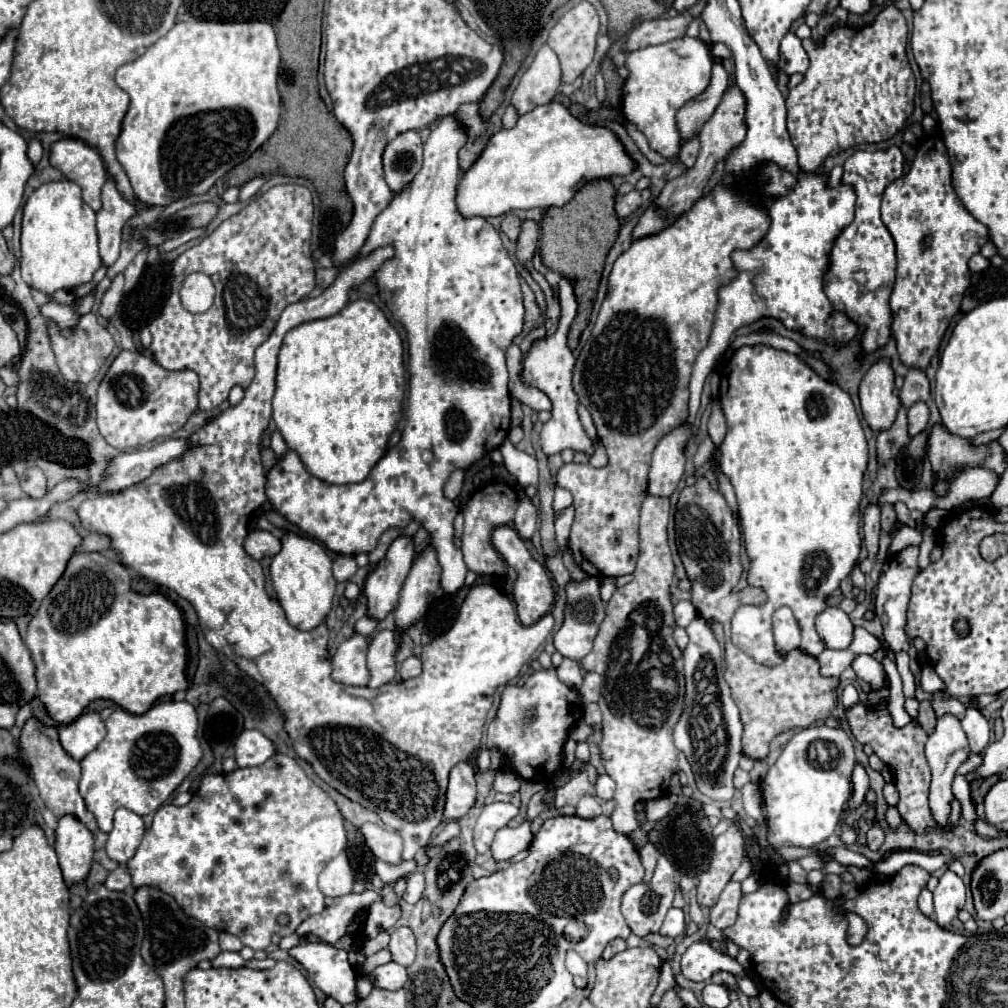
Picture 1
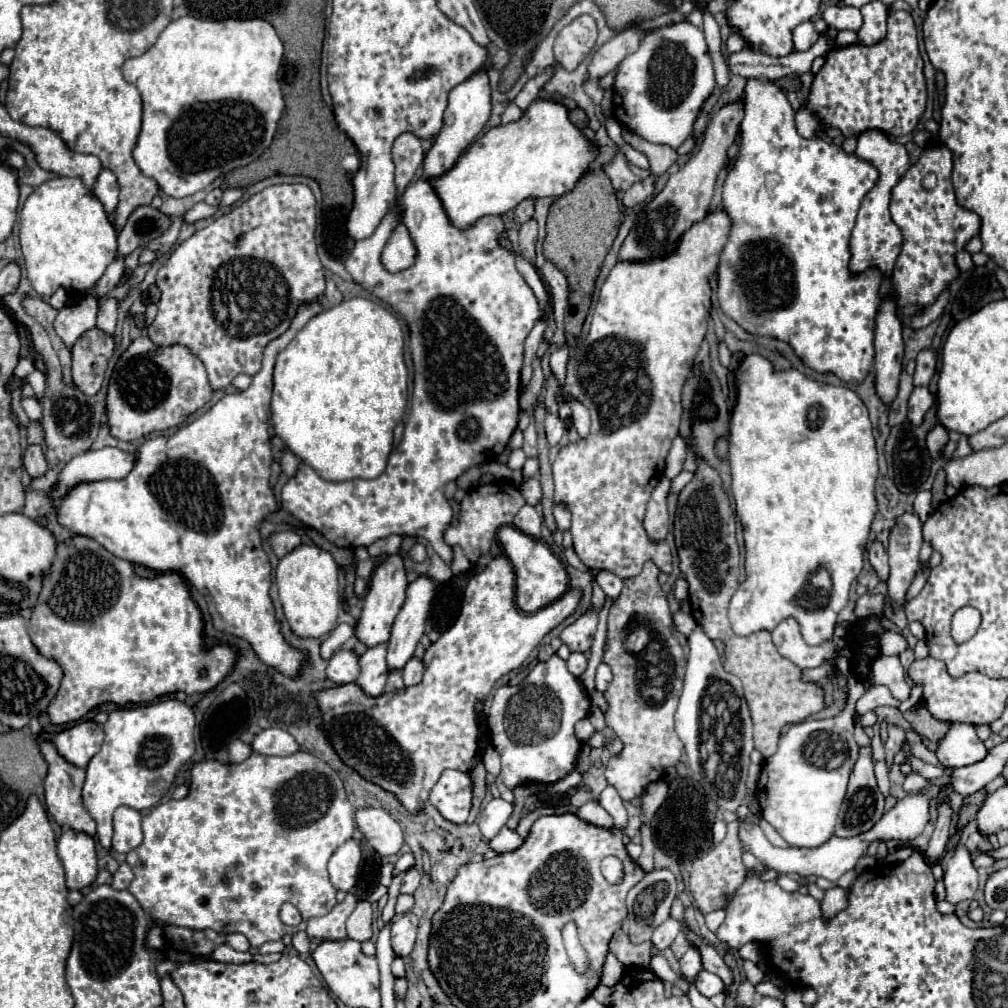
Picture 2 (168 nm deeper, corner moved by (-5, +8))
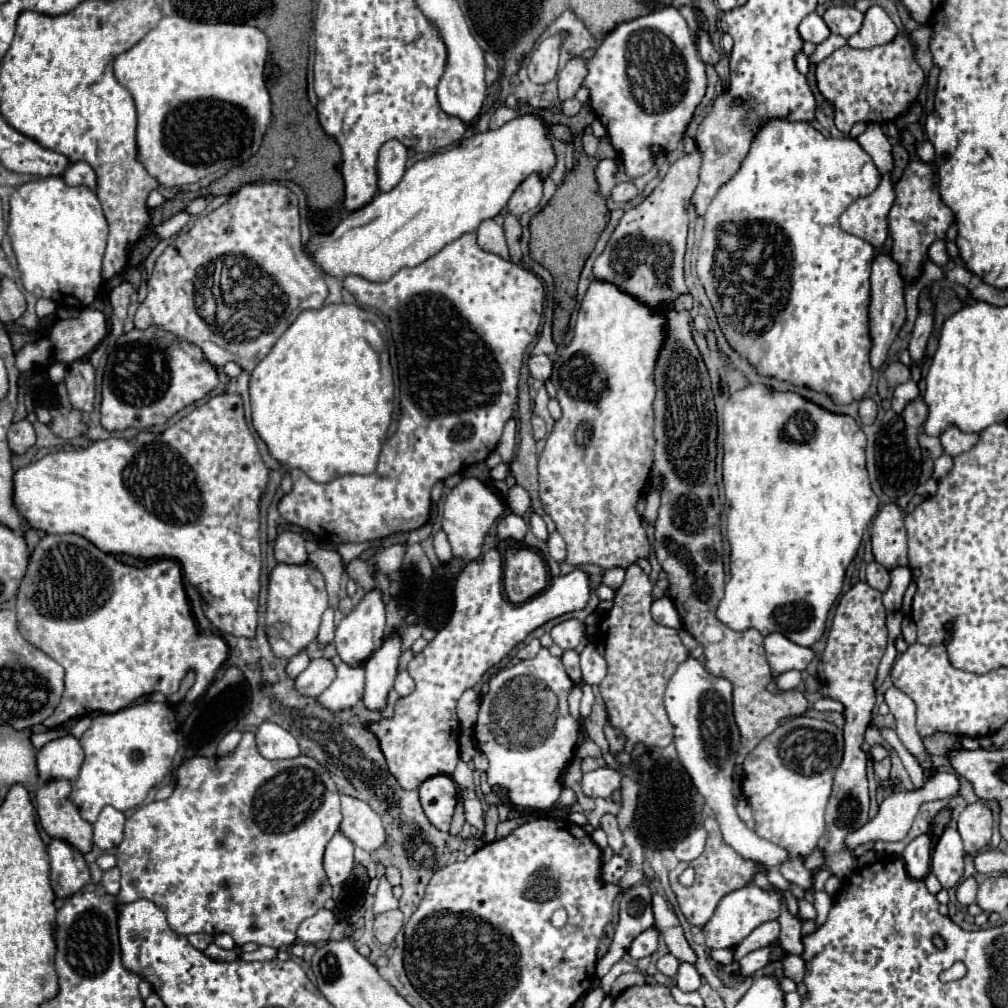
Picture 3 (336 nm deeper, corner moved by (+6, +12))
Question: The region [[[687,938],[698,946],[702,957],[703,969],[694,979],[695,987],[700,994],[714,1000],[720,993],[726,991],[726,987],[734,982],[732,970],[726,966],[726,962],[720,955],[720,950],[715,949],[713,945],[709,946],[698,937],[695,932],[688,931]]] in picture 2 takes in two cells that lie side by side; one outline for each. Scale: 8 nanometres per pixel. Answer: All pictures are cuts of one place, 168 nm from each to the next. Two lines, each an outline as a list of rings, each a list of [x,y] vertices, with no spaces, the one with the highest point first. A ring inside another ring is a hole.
[[[689,930],[687,932],[687,938],[693,945],[698,946],[702,957],[703,969],[707,972],[717,974],[726,987],[730,986],[730,984],[734,982],[734,976],[732,976],[732,970],[726,966],[726,962],[723,960],[723,957],[721,957],[720,950],[715,949],[713,945],[709,946],[705,944],[693,931]]]
[[[702,969],[698,976],[694,979],[695,987],[698,989],[700,994],[708,997],[708,999],[714,1000],[720,993],[726,991],[726,986],[722,979],[717,974],[707,972]]]

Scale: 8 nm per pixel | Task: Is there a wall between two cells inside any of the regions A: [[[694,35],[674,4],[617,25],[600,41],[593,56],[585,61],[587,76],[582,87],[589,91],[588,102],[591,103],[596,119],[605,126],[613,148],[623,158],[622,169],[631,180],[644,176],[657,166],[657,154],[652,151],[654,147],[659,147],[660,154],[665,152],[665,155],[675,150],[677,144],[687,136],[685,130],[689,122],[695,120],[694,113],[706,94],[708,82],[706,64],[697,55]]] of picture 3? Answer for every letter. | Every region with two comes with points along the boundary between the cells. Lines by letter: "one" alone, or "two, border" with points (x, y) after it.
A: one

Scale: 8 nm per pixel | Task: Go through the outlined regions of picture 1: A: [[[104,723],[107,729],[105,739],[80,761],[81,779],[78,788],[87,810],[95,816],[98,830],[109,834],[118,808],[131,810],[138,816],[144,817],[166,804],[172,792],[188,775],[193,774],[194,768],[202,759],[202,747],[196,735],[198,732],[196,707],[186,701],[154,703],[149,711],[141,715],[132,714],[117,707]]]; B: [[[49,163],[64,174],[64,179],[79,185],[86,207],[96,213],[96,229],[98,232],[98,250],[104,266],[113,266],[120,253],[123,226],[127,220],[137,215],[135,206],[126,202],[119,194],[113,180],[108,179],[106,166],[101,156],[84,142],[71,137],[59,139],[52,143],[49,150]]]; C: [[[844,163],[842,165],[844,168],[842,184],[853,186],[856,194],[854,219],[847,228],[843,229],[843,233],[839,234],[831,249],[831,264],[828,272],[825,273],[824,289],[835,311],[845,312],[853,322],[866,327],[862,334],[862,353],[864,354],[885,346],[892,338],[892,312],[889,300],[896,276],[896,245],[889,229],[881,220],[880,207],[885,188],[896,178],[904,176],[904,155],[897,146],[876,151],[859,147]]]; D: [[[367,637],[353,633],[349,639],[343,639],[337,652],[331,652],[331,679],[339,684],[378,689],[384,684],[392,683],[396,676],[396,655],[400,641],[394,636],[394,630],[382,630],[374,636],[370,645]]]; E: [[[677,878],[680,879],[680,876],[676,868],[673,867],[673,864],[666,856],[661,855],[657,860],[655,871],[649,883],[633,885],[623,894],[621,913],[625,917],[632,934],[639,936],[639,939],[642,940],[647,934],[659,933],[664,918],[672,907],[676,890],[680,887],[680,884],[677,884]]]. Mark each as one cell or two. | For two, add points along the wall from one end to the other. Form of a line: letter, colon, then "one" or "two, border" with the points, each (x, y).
A: one
B: two, border (108, 179), (101, 187), (101, 205), (96, 212)
C: one
D: two, border (368, 645), (365, 655), (365, 665), (369, 674), (366, 682), (367, 686)
E: one

